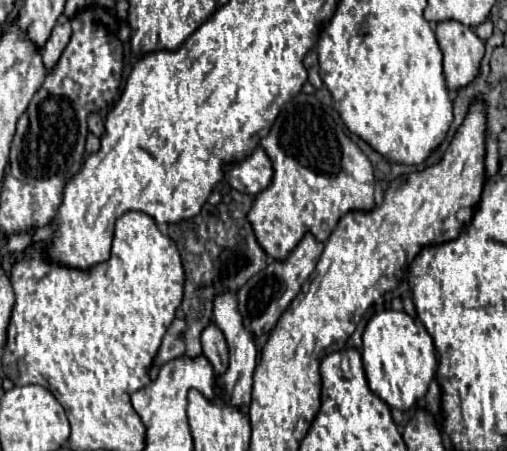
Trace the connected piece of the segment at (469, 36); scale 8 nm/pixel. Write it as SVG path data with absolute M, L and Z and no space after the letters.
M457 20L439 22L435 26L435 34L443 50L443 70L447 86L457 90L477 76L479 62L485 54L485 44L473 28Z

